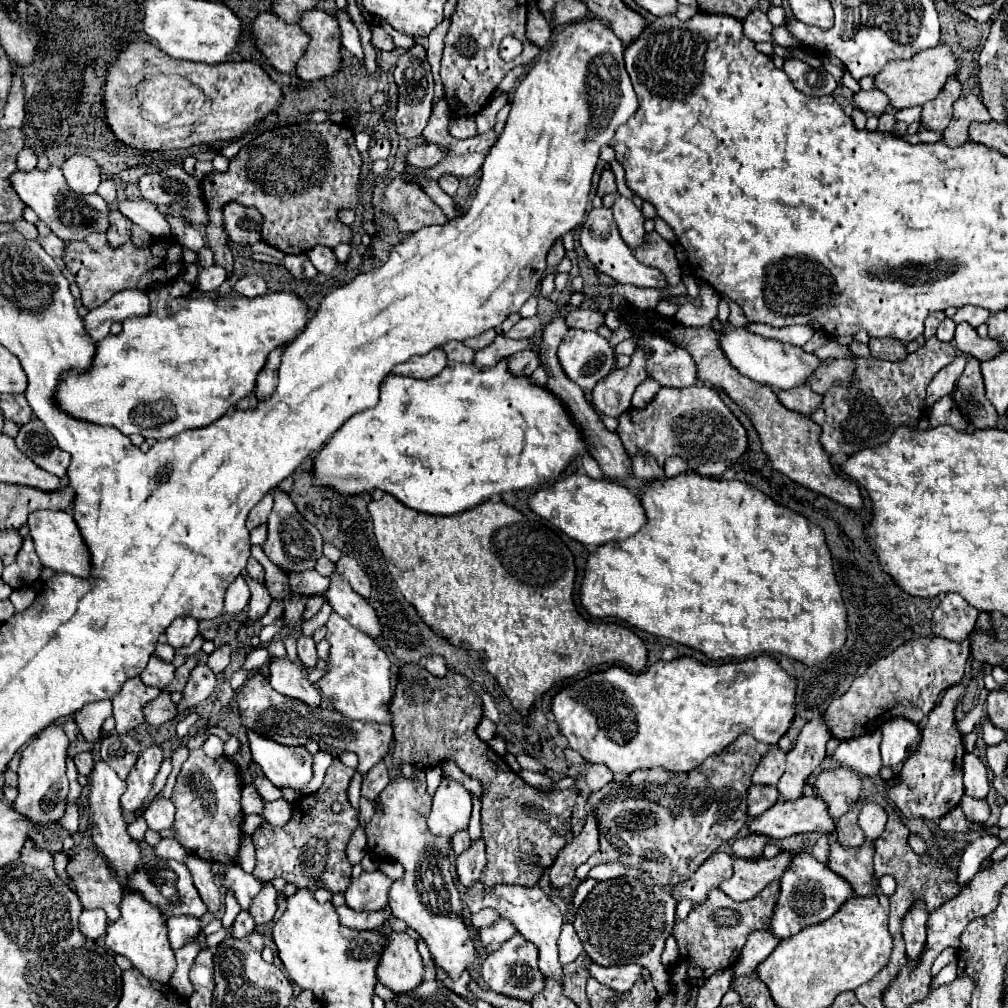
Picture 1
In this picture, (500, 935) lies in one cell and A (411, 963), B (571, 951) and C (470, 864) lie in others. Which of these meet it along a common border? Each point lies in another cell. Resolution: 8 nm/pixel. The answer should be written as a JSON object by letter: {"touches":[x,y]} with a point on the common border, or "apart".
{"A":"apart","B":"apart","C":"apart"}

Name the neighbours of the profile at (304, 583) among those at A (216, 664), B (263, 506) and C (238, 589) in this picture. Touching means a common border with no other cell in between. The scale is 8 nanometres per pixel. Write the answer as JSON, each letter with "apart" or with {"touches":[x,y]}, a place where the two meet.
{"A":"apart","B":"apart","C":"apart"}

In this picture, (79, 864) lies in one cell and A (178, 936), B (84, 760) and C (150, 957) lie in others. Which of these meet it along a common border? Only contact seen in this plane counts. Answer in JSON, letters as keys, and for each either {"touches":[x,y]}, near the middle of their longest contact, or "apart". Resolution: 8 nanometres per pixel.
{"A":"apart","B":"apart","C":{"touches":[118,907]}}

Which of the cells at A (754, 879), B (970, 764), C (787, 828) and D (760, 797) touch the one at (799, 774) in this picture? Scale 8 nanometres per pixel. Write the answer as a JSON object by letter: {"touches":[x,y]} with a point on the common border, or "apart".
{"A":"apart","B":"apart","C":{"touches":[792,798]},"D":{"touches":[777,791]}}

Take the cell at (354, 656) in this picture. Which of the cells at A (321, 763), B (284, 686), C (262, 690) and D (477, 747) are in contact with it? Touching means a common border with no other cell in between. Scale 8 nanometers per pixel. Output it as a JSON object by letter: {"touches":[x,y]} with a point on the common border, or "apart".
{"A":"apart","B":{"touches":[319,690]},"C":{"touches":[359,719]},"D":{"touches":[388,708]}}

